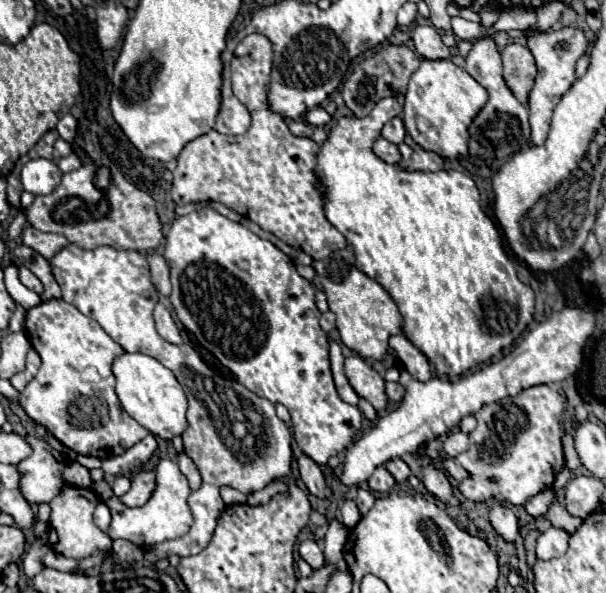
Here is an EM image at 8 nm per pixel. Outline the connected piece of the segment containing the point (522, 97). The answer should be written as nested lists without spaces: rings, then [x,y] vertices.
[[[511,42],[503,48],[501,56],[503,56],[503,68],[505,68],[503,76],[507,80],[507,86],[511,88],[511,92],[521,104],[527,104],[529,90],[537,76],[533,54],[529,52],[527,46]]]

